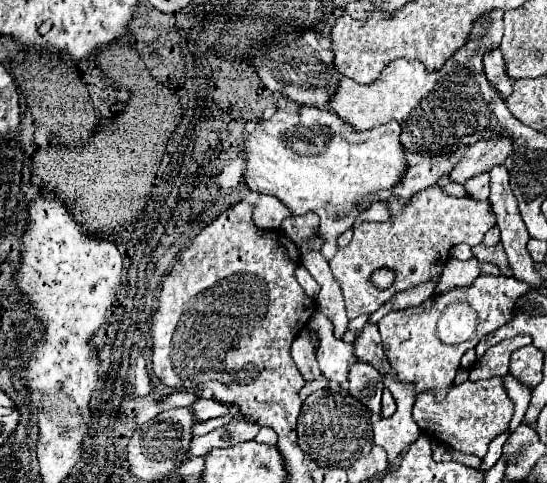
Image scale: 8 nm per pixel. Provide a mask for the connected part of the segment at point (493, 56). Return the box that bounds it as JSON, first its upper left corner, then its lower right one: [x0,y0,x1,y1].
[483,48,512,99]

